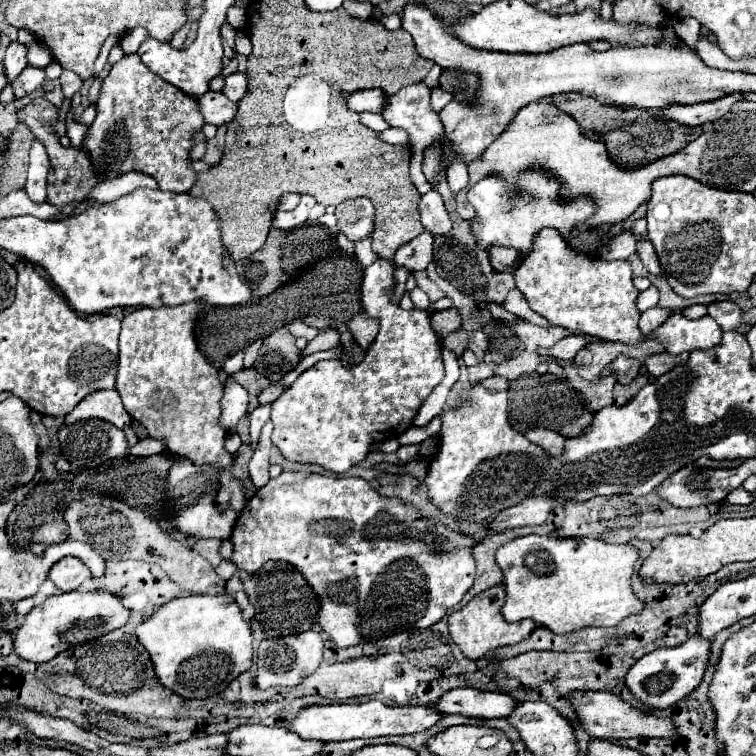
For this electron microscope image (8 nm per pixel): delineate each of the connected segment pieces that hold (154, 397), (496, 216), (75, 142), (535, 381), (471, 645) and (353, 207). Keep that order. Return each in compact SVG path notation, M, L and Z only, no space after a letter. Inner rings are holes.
M202 300L182 306L144 306L124 316L116 390L122 396L128 414L138 420L152 438L166 440L168 452L190 458L196 464L222 466L218 504L222 510L232 506L240 512L246 504L244 490L230 472L232 456L224 450L226 432L218 426L224 386L218 380L218 370L200 354L194 336L198 308L202 306Z
M528 168L520 172L518 186L508 186L504 176L500 174L488 174L480 182L476 182L468 190L468 200L474 206L476 216L468 224L478 246L488 252L492 246L514 248L518 258L522 260L528 256L528 252L532 252L536 234L542 228L554 228L572 252L598 254L598 248L602 246L600 232L592 226L578 230L578 226L582 226L596 212L596 202L590 196L576 196L572 202L566 202L560 196L560 188L562 182L542 168ZM574 230L578 232L572 234Z
M68 118L66 120L66 128L68 128L66 134L68 134L70 142L72 142L72 148L80 148L84 138L86 138L86 134L88 134L88 126L78 122L78 120L74 120L74 118Z
M538 372L524 374L512 380L508 388L508 416L512 426L518 428L520 432L526 426L542 426L548 430L556 430L568 438L580 436L592 424L594 412L590 410L582 394L576 392L574 388L566 388L566 384L568 380L560 380L552 374L538 374Z
M504 584L500 586L492 586L488 590L484 590L482 594L474 596L466 606L462 606L460 610L456 610L454 614L450 614L448 618L448 630L452 640L460 646L462 654L466 658L478 660L482 658L486 652L498 648L498 646L510 646L510 644L518 644L524 638L528 638L532 634L532 630L536 628L536 624L532 620L520 620L520 622L506 622L500 608L504 606L504 598L506 598L506 590Z
M348 198L340 206L336 206L336 218L340 232L352 240L364 240L374 230L375 209L368 198Z

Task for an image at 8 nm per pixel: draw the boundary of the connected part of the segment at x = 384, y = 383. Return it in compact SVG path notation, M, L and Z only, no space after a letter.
M380 258L364 268L362 310L368 318L378 320L380 332L362 362L350 364L344 356L320 360L272 402L272 442L284 458L318 464L336 474L346 472L366 458L370 444L402 434L434 386L444 378L442 336L434 332L426 310L404 310L392 304L394 272L396 268Z

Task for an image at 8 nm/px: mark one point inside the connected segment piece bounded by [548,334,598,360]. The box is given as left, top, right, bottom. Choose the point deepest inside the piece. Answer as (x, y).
(567, 347)

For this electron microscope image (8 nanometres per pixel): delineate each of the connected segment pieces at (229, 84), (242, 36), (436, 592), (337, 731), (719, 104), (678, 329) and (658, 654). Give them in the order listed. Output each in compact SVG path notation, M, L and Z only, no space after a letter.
M234 72L234 74L224 76L222 94L224 94L228 100L238 102L238 100L244 98L246 92L248 92L248 74L246 74L246 72Z
M242 30L236 32L236 52L238 52L238 54L244 54L244 56L248 56L248 54L252 52L250 38L248 38L248 34L242 32Z
M282 472L280 476L272 478L266 486L262 486L254 498L248 500L246 508L240 512L238 522L232 530L232 544L234 544L234 556L232 562L238 566L238 570L246 570L246 572L256 572L258 568L262 568L268 560L282 560L292 564L294 568L298 568L302 572L302 576L306 578L306 582L314 588L314 592L320 598L320 614L318 614L318 624L324 628L324 632L330 636L330 640L334 640L340 648L348 648L354 644L362 644L362 642L374 642L410 628L430 628L436 622L440 622L446 612L450 608L454 608L464 594L470 590L472 582L474 582L474 570L476 570L476 562L472 556L472 550L476 546L476 538L470 534L456 534L454 538L446 538L440 528L444 528L440 522L432 520L432 518L424 518L418 514L418 508L404 502L402 498L388 498L378 494L364 478L338 478L338 476L322 476L322 474L312 474L312 472Z
M370 700L364 704L328 704L328 706L304 706L300 712L294 716L292 722L288 722L288 730L298 734L304 740L352 740L352 738L374 738L374 736L388 736L388 734L414 734L414 732L424 732L432 728L440 720L438 712L432 712L428 706L386 706L380 700Z
M728 94L718 100L698 102L698 104L668 104L662 108L662 114L664 118L684 126L702 126L706 122L722 118L730 110L730 106L738 100L742 100L742 94Z
M678 312L676 318L668 318L660 328L656 328L654 336L662 340L670 354L682 354L716 346L720 342L722 330L710 316L688 320Z
M692 636L688 642L674 648L656 648L630 666L624 676L624 684L638 702L650 708L672 708L700 684L708 662L708 652L710 640L700 640L700 636Z

